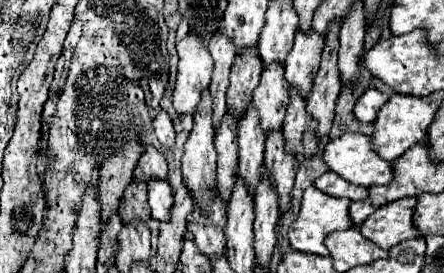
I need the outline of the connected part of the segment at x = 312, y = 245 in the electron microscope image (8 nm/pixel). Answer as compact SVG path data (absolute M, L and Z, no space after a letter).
M307 187L305 195L303 195L303 203L301 203L301 211L299 211L299 219L291 225L289 229L289 241L291 247L295 247L297 251L305 251L305 253L315 253L315 255L329 255L327 247L325 247L325 237L331 231L339 231L339 229L351 229L355 227L351 217L349 217L349 205L351 199L335 199L331 195L323 195L323 191L319 191L317 187Z

